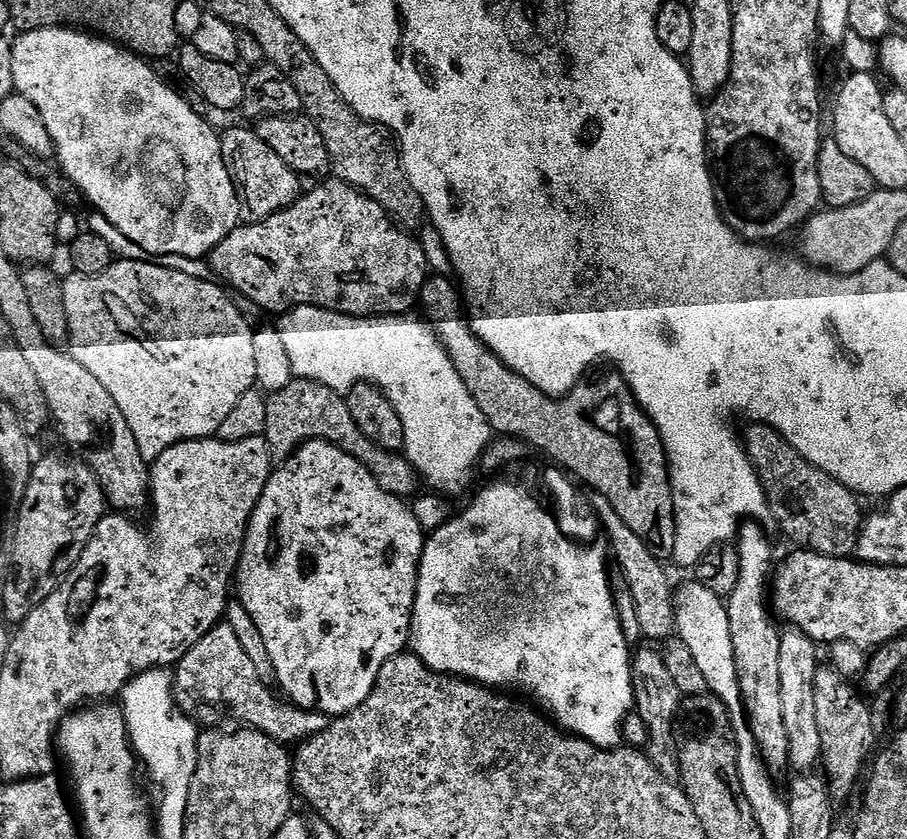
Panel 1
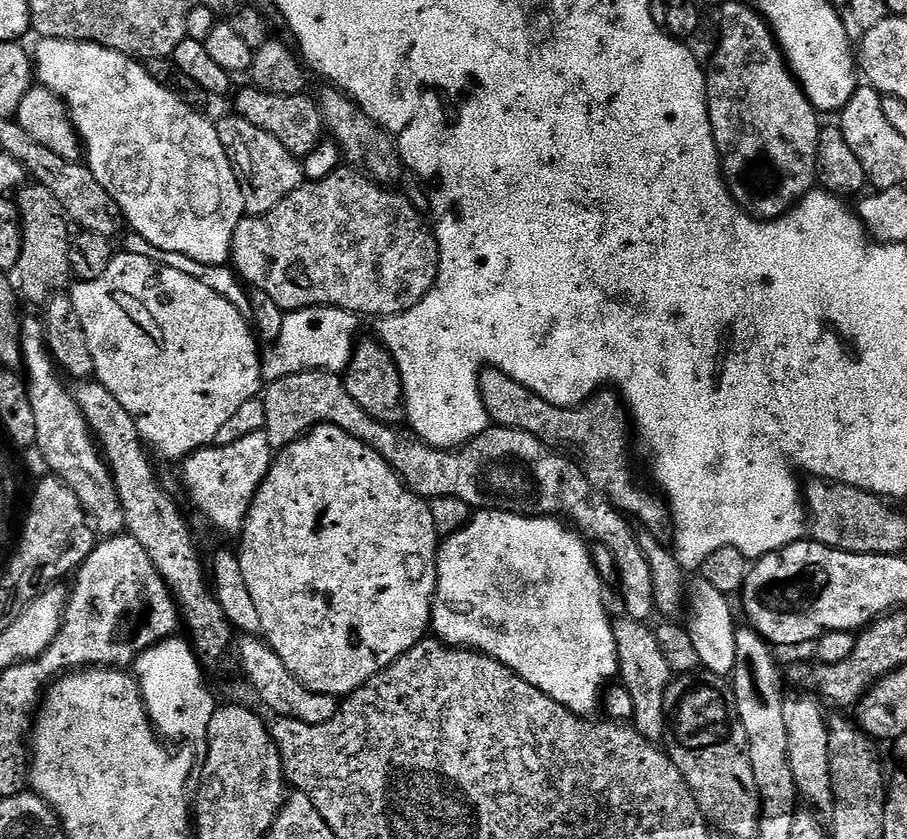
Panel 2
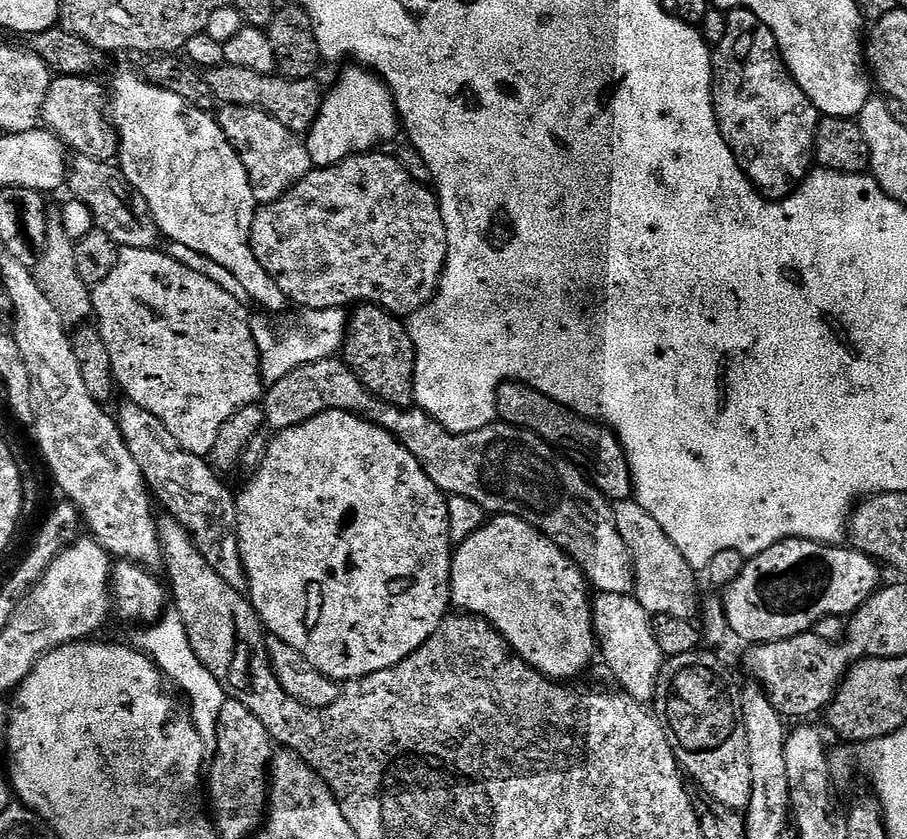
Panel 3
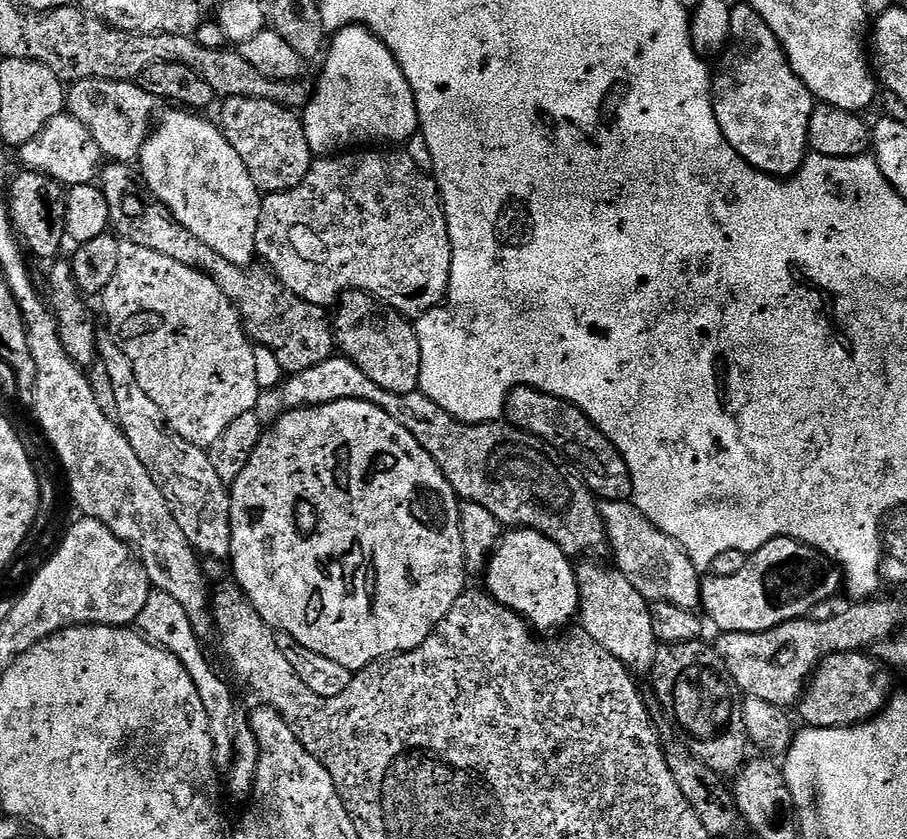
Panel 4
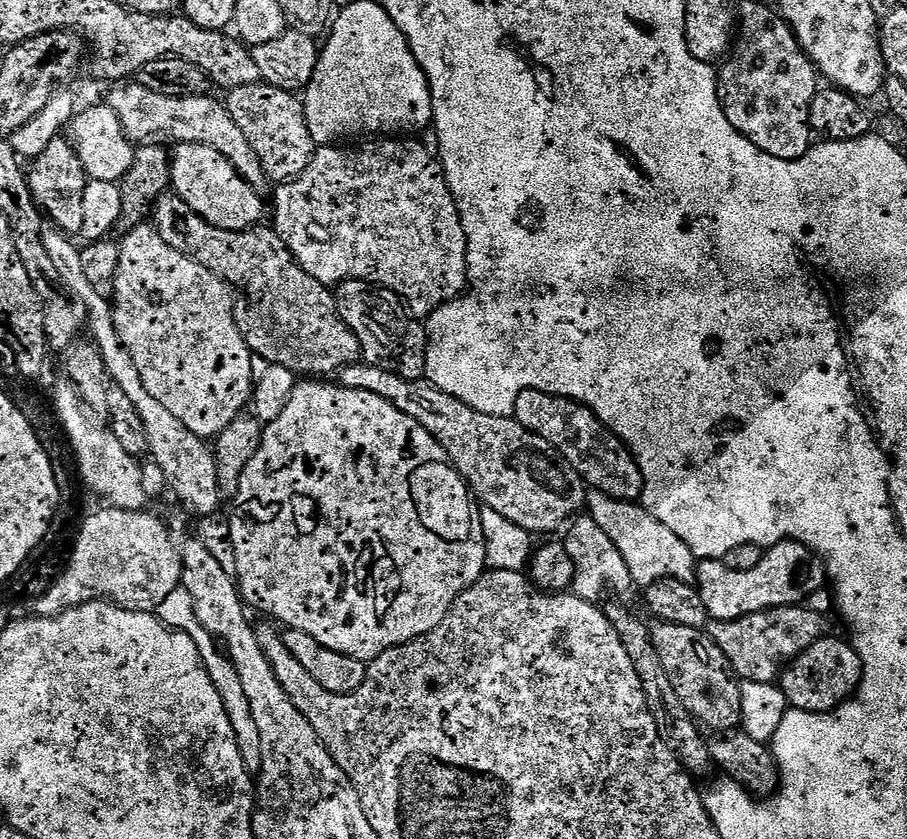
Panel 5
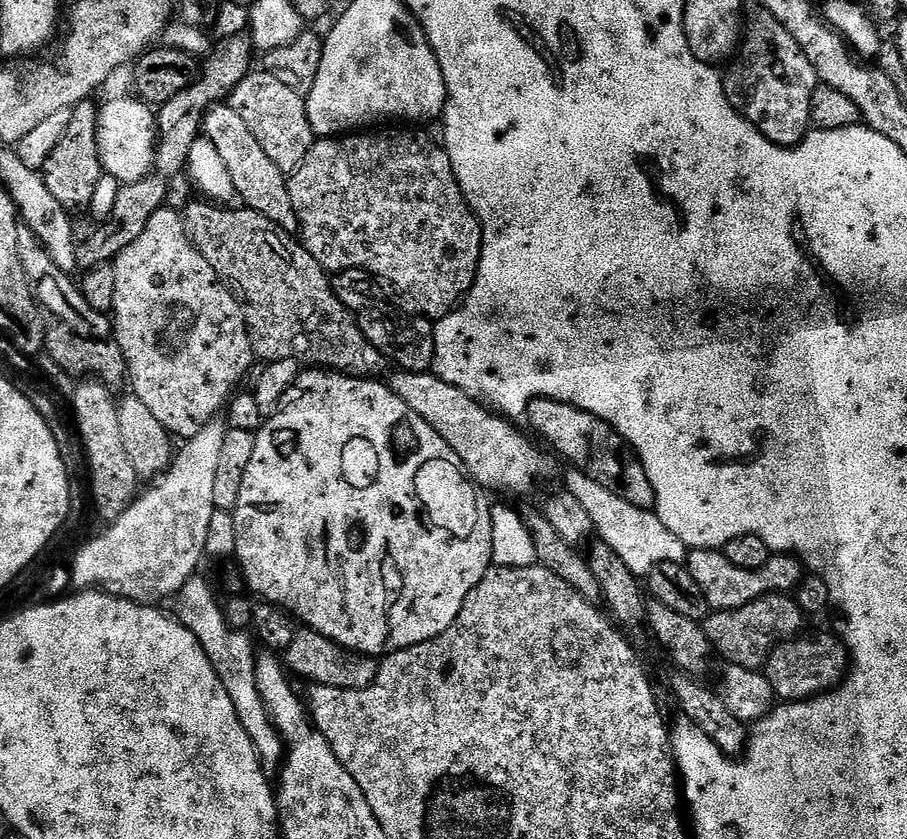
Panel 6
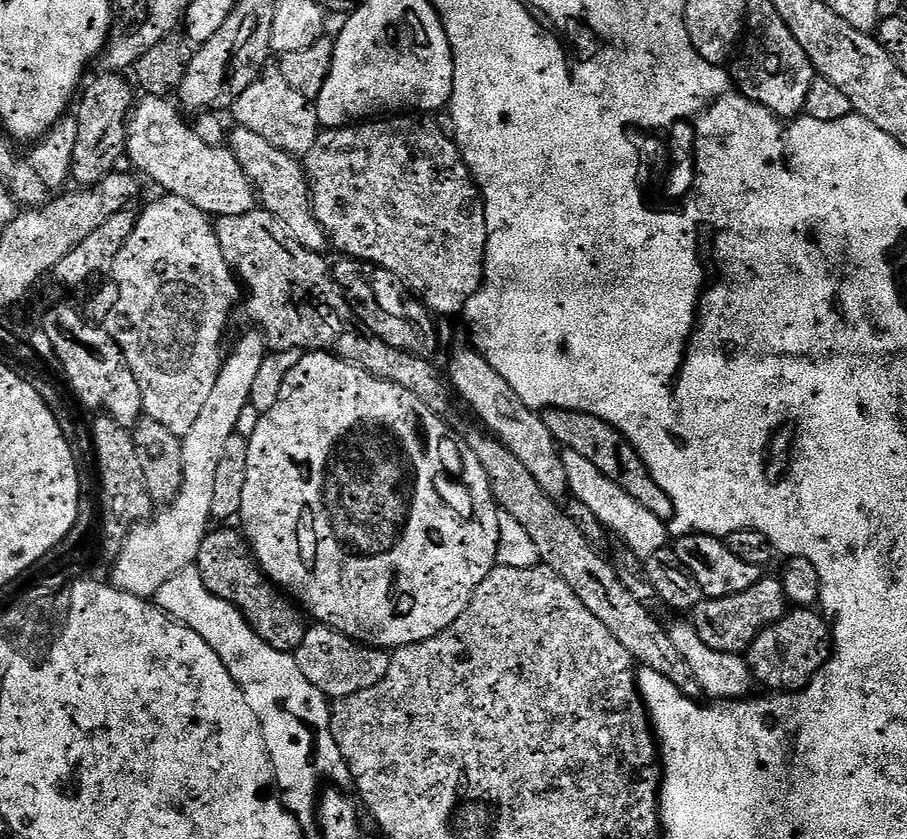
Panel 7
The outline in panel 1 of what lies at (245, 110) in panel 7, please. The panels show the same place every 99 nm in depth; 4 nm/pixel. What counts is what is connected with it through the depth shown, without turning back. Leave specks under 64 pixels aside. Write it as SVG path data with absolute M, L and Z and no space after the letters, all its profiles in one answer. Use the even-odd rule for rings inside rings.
M237 126L229 128L220 136L220 145L228 172L236 183L238 195L242 201L240 220L245 224L257 224L260 220L270 218L282 210L286 210L295 200L300 199L300 176L251 127Z

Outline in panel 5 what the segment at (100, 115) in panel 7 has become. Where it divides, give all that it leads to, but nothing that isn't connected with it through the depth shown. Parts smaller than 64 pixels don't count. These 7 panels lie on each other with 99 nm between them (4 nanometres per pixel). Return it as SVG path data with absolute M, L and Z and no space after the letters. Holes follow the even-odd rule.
M64 138L50 142L50 146L46 146L46 150L42 150L42 154L38 154L38 158L31 161L26 175L32 200L39 211L47 219L49 216L56 223L53 225L65 235L79 235L83 219L82 198L84 192L89 191L90 181L71 143Z

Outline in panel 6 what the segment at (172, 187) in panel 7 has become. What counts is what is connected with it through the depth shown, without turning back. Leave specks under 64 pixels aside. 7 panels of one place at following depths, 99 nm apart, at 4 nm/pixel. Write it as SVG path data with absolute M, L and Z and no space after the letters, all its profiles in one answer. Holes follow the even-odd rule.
M139 98L133 100L112 100L98 112L98 146L100 160L105 173L116 179L117 185L133 184L145 180L156 163L156 142L158 131L157 113L153 105L145 104Z

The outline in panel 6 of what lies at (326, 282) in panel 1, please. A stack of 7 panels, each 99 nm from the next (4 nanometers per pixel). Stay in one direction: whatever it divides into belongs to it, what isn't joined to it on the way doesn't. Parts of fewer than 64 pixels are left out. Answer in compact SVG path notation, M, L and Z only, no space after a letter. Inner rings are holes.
M396 126L393 132L372 132L376 130L368 130L363 134L345 134L343 136L337 136L335 138L320 138L313 143L312 148L306 154L306 158L301 162L296 168L296 171L291 173L289 182L288 182L288 193L290 198L294 202L294 210L296 211L296 217L300 219L300 227L298 229L299 239L302 241L305 248L307 248L309 254L317 260L321 266L324 267L324 271L329 274L335 274L338 272L344 272L347 268L361 268L364 272L368 273L369 276L373 278L379 278L381 281L389 280L392 284L397 284L402 291L405 292L408 296L413 296L422 307L425 308L428 312L433 312L433 317L439 318L452 311L453 308L459 305L460 301L467 296L468 291L472 289L472 283L476 281L476 271L478 270L478 262L480 261L480 255L482 254L482 230L480 229L480 223L475 214L472 213L471 208L469 208L466 198L462 194L460 189L460 183L458 178L454 174L454 166L450 162L450 154L448 153L447 148L444 147L443 143L431 140L424 132L411 132L411 127L408 126Z

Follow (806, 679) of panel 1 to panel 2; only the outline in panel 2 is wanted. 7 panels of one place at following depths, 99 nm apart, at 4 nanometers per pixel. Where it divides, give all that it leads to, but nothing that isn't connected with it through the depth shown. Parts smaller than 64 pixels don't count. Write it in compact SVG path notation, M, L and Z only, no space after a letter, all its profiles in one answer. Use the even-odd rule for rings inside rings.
M789 695L782 706L786 734L790 738L790 770L794 770L796 791L813 804L817 813L831 813L834 794L830 786L830 738L825 709L815 695ZM821 708L821 709L820 709ZM816 808L817 809L816 809ZM820 811L820 812L819 812Z

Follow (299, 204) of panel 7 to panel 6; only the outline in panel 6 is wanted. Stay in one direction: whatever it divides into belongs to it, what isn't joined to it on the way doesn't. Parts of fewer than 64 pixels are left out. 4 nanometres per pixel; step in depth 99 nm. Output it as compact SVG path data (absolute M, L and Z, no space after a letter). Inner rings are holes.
M221 102L212 105L204 114L202 136L214 142L222 162L226 162L226 170L230 170L230 178L236 187L239 203L245 208L253 208L258 214L270 218L284 232L295 233L300 227L300 219L296 217L294 202L288 193L289 177L266 155L262 145L254 134L250 134L250 126L232 109L231 103Z

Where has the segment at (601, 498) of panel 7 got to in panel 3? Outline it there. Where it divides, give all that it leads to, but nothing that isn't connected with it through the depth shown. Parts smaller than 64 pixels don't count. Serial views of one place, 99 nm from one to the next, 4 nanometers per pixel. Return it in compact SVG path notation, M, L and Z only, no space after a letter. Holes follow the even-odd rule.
M635 498L615 501L612 504L612 521L618 526L618 534L622 534L622 542L630 546L636 575L634 597L637 602L648 611L650 617L669 616L695 621L702 612L700 584L696 581L697 569L692 568L686 558L682 558L678 546L666 538L658 521L642 510Z

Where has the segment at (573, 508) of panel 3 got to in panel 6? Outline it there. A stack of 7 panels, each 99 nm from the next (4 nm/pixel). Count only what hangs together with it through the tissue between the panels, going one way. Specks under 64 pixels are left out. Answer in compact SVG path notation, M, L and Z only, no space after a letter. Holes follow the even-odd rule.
M403 370L393 373L390 379L392 393L398 394L400 400L404 400L419 416L426 418L434 430L438 430L440 437L456 451L460 463L481 489L493 488L508 496L524 496L531 490L532 484L546 479L555 470L557 461L543 447L540 449L527 431L519 432L511 419L489 410L477 397L467 396L458 390L458 386L442 382L442 378L435 374Z

